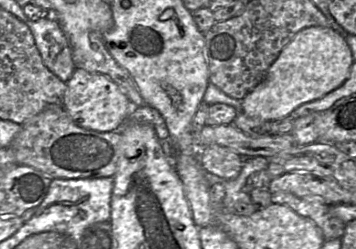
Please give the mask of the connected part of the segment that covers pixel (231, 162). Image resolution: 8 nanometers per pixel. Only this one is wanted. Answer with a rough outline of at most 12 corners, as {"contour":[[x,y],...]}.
{"contour":[[210,145],[200,164],[210,173],[233,180],[244,158],[228,147]]}

